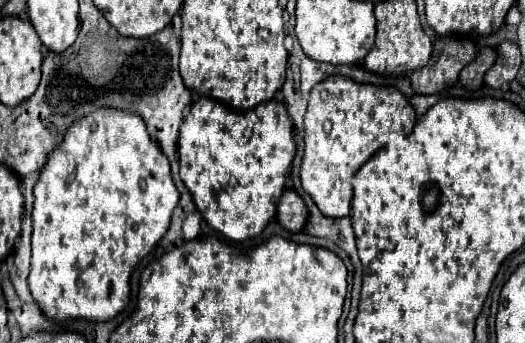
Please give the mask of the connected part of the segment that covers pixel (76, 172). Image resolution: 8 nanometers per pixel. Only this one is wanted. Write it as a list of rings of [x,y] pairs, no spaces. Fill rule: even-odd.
[[[101,107],[75,121],[59,149],[51,151],[35,185],[31,273],[29,289],[41,311],[57,321],[113,319],[129,301],[129,277],[133,267],[165,235],[179,191],[171,179],[165,153],[151,141],[143,119],[137,113]]]

